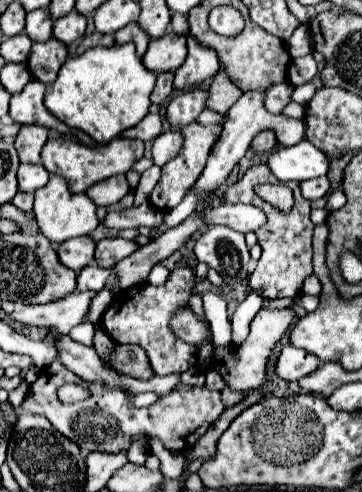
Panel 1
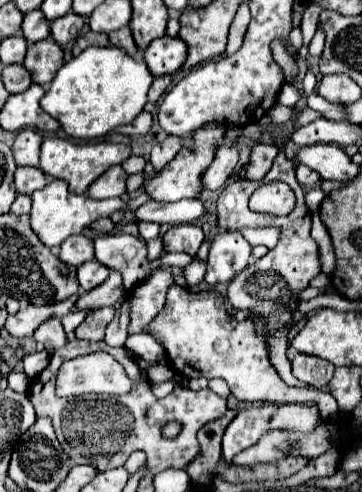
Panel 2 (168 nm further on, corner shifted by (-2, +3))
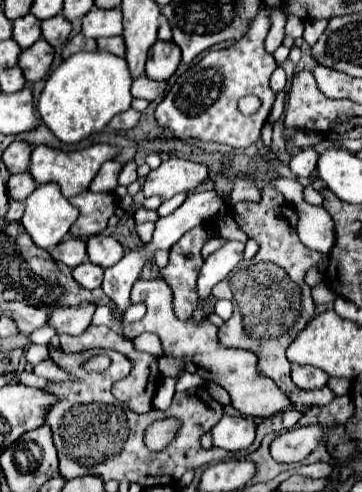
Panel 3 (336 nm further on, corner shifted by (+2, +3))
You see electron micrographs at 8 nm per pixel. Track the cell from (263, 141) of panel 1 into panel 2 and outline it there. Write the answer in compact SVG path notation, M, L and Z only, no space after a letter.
M264 141L254 143L250 163L248 163L248 169L246 169L246 179L260 181L268 173L268 169L272 167L276 153L278 153L278 149L270 143L264 143Z

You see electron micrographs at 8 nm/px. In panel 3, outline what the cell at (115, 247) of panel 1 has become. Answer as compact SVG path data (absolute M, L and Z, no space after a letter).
M92 235L92 239L88 239L88 259L94 265L100 267L112 267L114 263L118 263L122 259L124 251L122 245L110 237L110 235Z

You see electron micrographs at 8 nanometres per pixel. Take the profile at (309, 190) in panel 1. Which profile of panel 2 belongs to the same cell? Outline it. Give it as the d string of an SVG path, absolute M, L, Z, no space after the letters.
M298 165L298 169L296 169L296 179L298 179L300 185L306 185L306 187L320 183L320 175L314 173L312 169L304 167L304 165Z

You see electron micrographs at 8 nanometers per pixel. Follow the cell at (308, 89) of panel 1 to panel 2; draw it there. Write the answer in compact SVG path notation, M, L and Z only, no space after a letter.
M282 85L280 93L278 93L278 103L284 103L288 107L294 107L300 99L302 91L296 87L296 85Z

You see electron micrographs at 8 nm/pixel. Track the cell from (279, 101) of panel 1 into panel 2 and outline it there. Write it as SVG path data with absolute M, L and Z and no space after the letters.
M272 41L272 55L274 55L274 61L280 65L280 69L284 73L284 83L294 83L296 77L298 77L298 65L286 53L286 49L280 41Z

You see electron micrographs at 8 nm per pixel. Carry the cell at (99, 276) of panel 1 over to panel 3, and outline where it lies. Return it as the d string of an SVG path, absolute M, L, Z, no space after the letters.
M90 261L80 263L78 267L72 269L72 277L84 287L84 289L96 289L102 285L104 279L104 269L100 265L94 265Z

